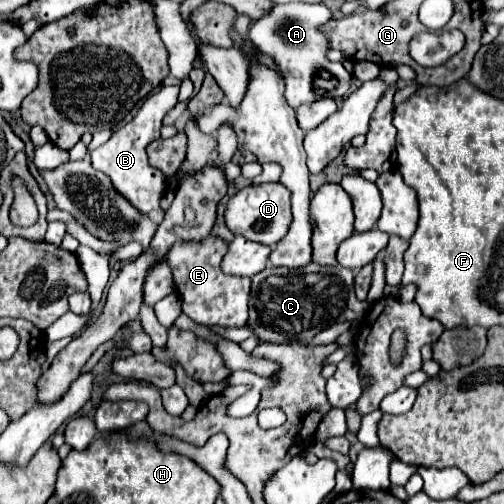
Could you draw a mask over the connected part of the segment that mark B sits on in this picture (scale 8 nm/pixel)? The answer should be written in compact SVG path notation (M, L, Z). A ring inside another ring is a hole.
M176 85L162 87L158 93L150 95L144 101L144 105L140 107L140 111L136 113L136 117L130 123L116 129L116 133L112 135L112 139L108 143L104 143L92 151L94 167L104 171L106 175L110 175L112 185L144 215L148 215L152 209L160 207L158 203L160 203L160 197L164 195L164 189L166 189L164 175L160 171L156 171L154 167L150 167L150 163L148 163L146 147L154 139L160 139L162 119L176 103L178 103L178 87Z

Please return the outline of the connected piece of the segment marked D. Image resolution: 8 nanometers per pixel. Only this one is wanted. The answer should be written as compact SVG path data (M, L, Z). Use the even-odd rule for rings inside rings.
M262 183L248 185L240 189L234 197L230 197L226 205L226 225L234 235L242 235L250 241L264 243L274 247L290 229L292 211L290 211L290 191L282 183Z

